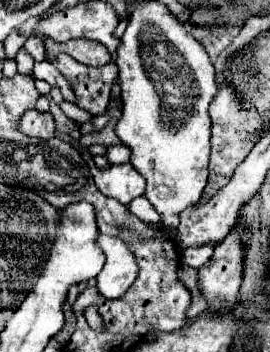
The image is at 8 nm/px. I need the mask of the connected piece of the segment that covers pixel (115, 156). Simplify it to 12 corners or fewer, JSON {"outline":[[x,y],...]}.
{"outline":[[108,146],[108,162],[124,164],[130,162],[128,148]]}

